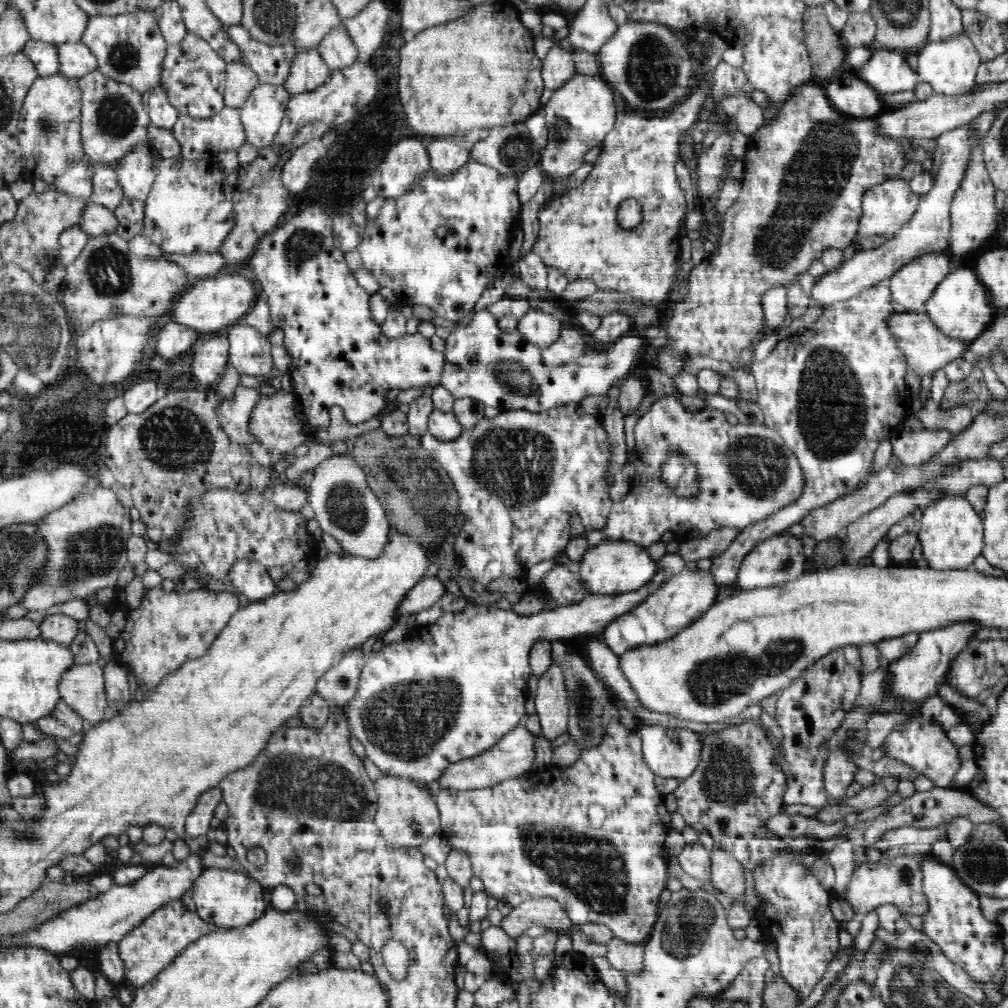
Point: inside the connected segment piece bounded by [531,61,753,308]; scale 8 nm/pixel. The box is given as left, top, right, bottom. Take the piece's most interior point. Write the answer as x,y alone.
579,234

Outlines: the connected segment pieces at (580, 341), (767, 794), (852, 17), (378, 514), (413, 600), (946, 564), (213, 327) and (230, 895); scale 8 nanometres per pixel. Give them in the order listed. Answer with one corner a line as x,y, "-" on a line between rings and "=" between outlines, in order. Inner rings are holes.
572,327
563,328
560,338
542,349
542,363
546,366
560,366
577,361
580,356
590,352
582,335
=
760,719
697,735
704,744
704,752
695,772
679,781
675,789
676,814
698,833
708,830
715,849
729,852
745,866
746,872
754,872
761,861
789,848
787,839
764,827
764,822
780,814
785,806
782,796
786,792
786,775
772,759
775,748
=
849,12
849,18
840,36
846,38
848,47
874,46
877,25
870,12
=
334,455
327,457
314,470
314,479
310,482
309,504
319,522
323,533
334,537
343,550
351,552
354,556
364,556
368,560
374,560
380,556
380,552
389,542
389,520
376,494
368,487
368,478
364,475
360,465
352,456
=
429,577
415,584
400,604
400,615
418,614
439,602
448,592
442,581
439,577
=
945,497
932,502
923,512
919,512
921,522
916,529
922,554
928,562
928,567
937,571
964,570
972,568
975,558
983,551
983,520
972,504
964,497
=
238,274
232,276
216,276
216,278
200,278
196,284
191,282
192,290
186,290
186,294
174,302
174,312
171,318
180,326
190,327
199,333
211,333
220,330
223,326
236,325
250,312
252,304
259,297
256,283
250,278
=
219,867
206,869
192,883
191,897
196,905
198,916
223,930
235,929
254,923
263,915
266,908
262,886
255,878
246,875
245,871
241,873
240,871
220,869

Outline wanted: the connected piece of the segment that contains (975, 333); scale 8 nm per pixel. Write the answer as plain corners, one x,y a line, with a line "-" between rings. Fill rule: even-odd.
958,268
945,276
932,292
932,296
926,300
924,310
938,330
946,336
967,342
976,340
994,321
995,316
992,304
988,303
988,293
984,291
984,285
980,279
976,280
975,272
968,268

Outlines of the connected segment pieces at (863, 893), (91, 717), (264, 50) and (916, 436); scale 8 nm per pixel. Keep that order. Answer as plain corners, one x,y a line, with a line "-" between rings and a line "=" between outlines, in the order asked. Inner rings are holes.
901,855
880,861
866,860
855,868
845,891
840,894
850,902
856,916
874,912
883,904
893,904
900,912
923,916
928,912
928,899
923,891
922,871
919,862
911,855
=
72,664
58,682
60,700
92,723
109,717
103,668
94,664
=
223,25
221,30
240,48
242,63
257,74
260,83
283,85
286,82
296,54
291,44
260,43
241,25
=
900,428
891,437
892,460
898,459
902,465
920,465
928,462
954,435
947,430
925,428
908,433

